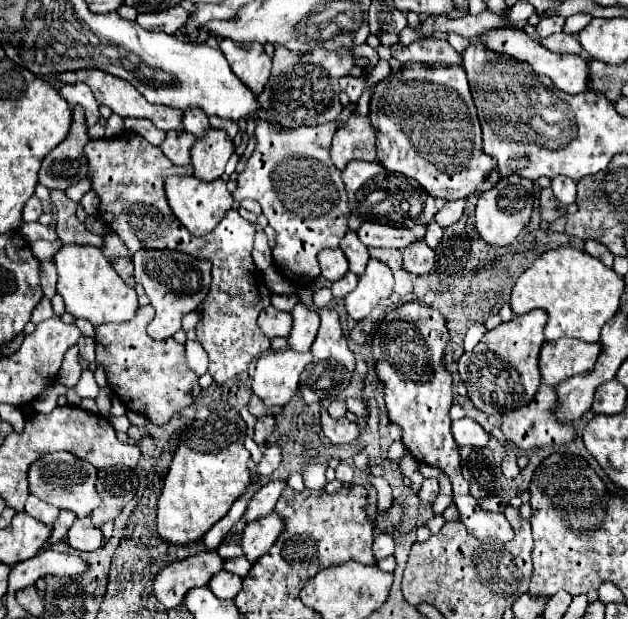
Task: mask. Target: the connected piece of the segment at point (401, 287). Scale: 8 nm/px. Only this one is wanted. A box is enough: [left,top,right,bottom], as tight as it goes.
[394,269,413,295]

